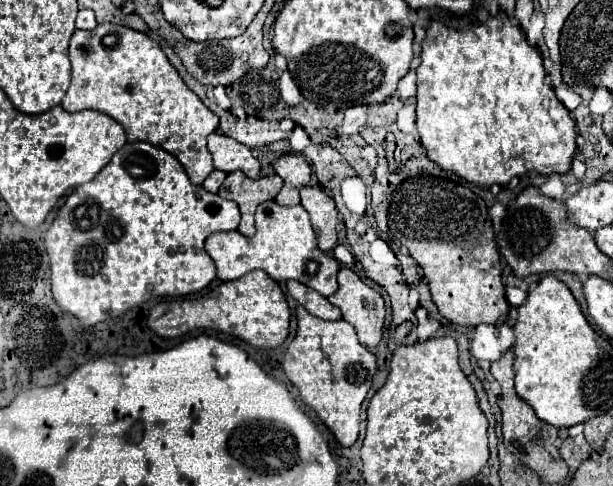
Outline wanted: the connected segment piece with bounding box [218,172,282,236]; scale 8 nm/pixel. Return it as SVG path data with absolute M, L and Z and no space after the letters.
M230 172L222 182L218 196L226 200L234 200L240 206L240 226L238 232L244 236L254 234L254 212L260 202L274 200L274 196L282 188L282 178L278 174L262 176L262 178L248 178L242 172Z

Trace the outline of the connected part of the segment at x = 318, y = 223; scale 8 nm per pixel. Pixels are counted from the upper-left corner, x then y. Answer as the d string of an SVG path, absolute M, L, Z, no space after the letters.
M320 186L302 188L300 198L302 206L310 214L320 250L330 252L336 246L336 224L338 224L338 210L334 206L334 200Z

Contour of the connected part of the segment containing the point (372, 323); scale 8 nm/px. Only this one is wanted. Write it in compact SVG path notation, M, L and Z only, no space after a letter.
M344 266L338 272L338 290L328 296L328 302L342 310L342 318L356 328L360 344L374 348L382 338L384 298L380 292L360 280L360 276Z

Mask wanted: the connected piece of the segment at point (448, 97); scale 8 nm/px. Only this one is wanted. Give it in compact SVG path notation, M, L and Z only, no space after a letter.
M498 12L486 22L465 29L449 28L434 20L422 40L420 60L416 68L416 124L420 142L430 160L480 186L504 186L514 176L522 176L528 170L536 170L544 176L570 170L576 154L574 120L556 98L552 86L546 84L546 72L538 50L528 44L522 28L512 24L508 16Z

